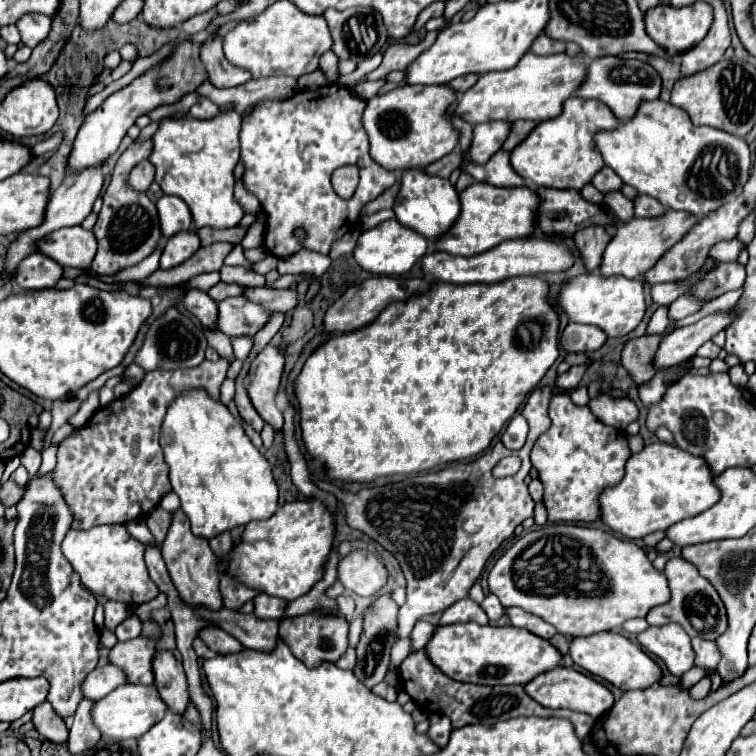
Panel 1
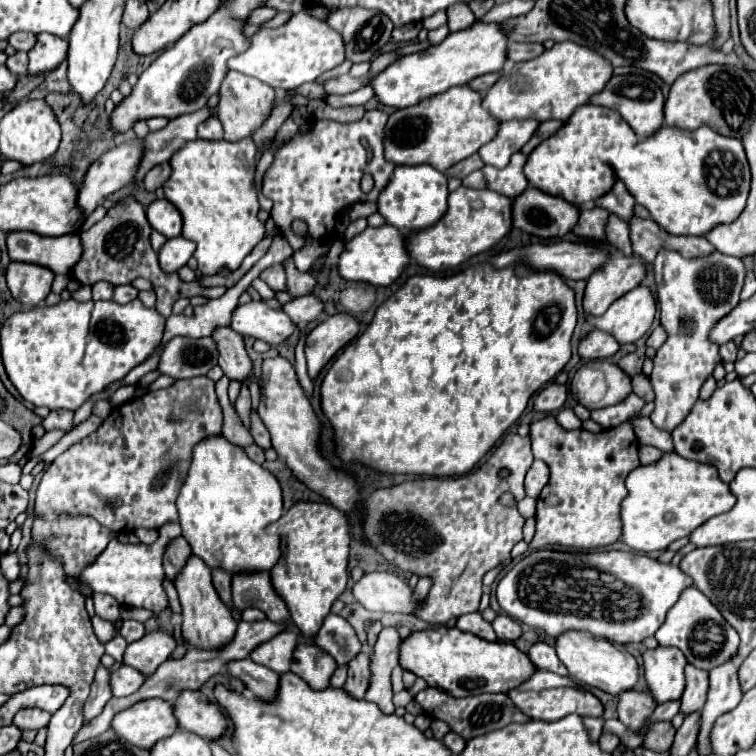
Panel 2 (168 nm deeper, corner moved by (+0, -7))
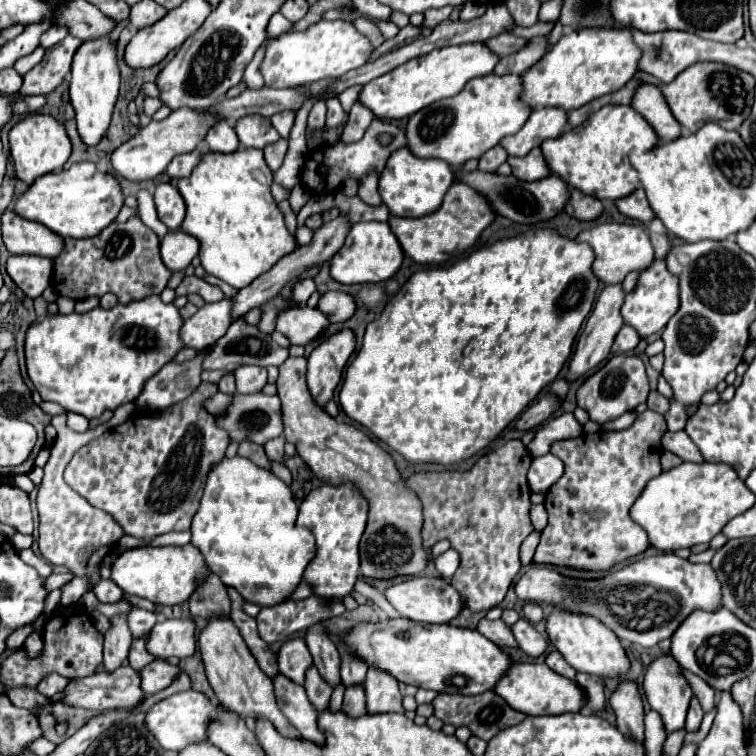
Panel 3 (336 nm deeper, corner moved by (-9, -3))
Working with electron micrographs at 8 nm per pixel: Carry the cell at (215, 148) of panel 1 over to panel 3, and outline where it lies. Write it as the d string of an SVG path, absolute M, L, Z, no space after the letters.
M238 148L232 154L212 154L206 152L200 164L188 178L178 182L178 190L186 202L186 218L182 222L182 230L200 242L200 262L208 274L218 276L228 282L232 288L240 290L254 282L258 276L266 274L282 256L294 252L296 240L288 232L284 224L284 216L270 194L272 170L266 166L262 150L254 148Z

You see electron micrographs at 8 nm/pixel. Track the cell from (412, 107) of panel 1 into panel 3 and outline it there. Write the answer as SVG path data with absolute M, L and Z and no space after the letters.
M486 74L472 78L460 94L440 100L438 106L428 106L416 112L406 126L408 148L420 158L440 158L452 168L462 166L470 158L480 158L494 148L502 138L516 134L532 114L532 108L522 100L522 78L518 74Z

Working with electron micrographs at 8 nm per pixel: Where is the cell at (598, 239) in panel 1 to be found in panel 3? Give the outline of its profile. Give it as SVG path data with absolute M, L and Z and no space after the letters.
M570 188L570 198L564 206L564 212L572 214L578 220L594 220L602 214L602 202L596 196L588 196L576 188Z

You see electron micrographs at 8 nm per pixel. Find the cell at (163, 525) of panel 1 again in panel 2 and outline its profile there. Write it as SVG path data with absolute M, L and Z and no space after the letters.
M183 536L169 540L165 554L163 554L163 568L165 568L165 574L169 576L171 582L173 582L175 574L181 570L181 566L185 564L185 560L189 558L189 554L191 554L191 548Z

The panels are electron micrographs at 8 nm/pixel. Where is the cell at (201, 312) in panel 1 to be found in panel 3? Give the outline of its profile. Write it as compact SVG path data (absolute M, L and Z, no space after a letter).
M244 366L244 368L238 368L234 374L236 374L238 394L258 394L268 380L266 378L266 368Z

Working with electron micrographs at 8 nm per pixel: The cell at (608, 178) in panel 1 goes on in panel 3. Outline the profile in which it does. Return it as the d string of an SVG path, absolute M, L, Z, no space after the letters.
M638 188L636 192L632 192L630 196L618 200L618 210L622 214L626 214L628 218L634 218L634 220L640 220L640 222L650 222L656 218L654 210L650 208L648 200L646 200L646 194L642 188Z

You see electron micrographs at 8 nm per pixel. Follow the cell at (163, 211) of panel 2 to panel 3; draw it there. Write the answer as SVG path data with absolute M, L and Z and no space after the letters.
M158 182L156 192L154 192L154 204L158 210L158 218L170 230L178 230L186 216L186 204L178 188L172 186L170 182Z

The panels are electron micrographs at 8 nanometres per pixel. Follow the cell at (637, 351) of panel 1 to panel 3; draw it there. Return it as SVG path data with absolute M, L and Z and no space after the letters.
M656 390L650 392L646 404L648 404L650 410L654 410L654 412L658 412L658 414L666 414L668 408L670 408L670 402L668 402L660 392L656 392Z

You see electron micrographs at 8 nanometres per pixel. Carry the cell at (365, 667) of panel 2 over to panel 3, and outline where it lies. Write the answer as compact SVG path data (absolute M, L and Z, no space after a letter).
M348 688L344 692L344 702L342 702L342 710L344 714L348 714L350 718L358 718L366 714L366 700L364 700L364 690L360 688Z

